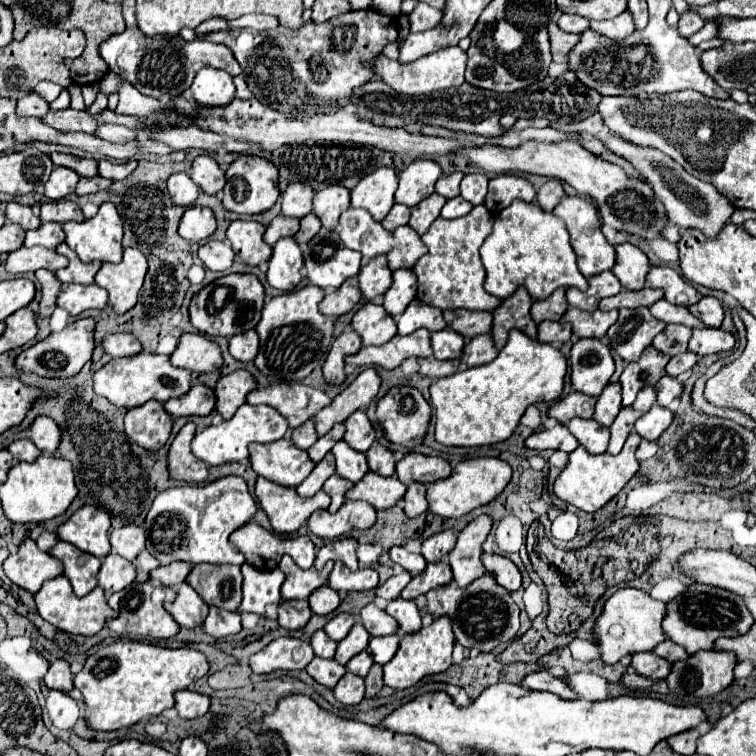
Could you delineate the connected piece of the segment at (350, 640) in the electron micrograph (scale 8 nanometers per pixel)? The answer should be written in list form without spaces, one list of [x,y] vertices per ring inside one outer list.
[[[353,625],[353,629],[349,631],[349,635],[343,641],[339,641],[337,653],[335,653],[335,661],[341,663],[341,665],[347,665],[347,661],[351,657],[355,657],[357,653],[361,653],[367,647],[369,637],[371,635],[365,631],[363,625]]]

